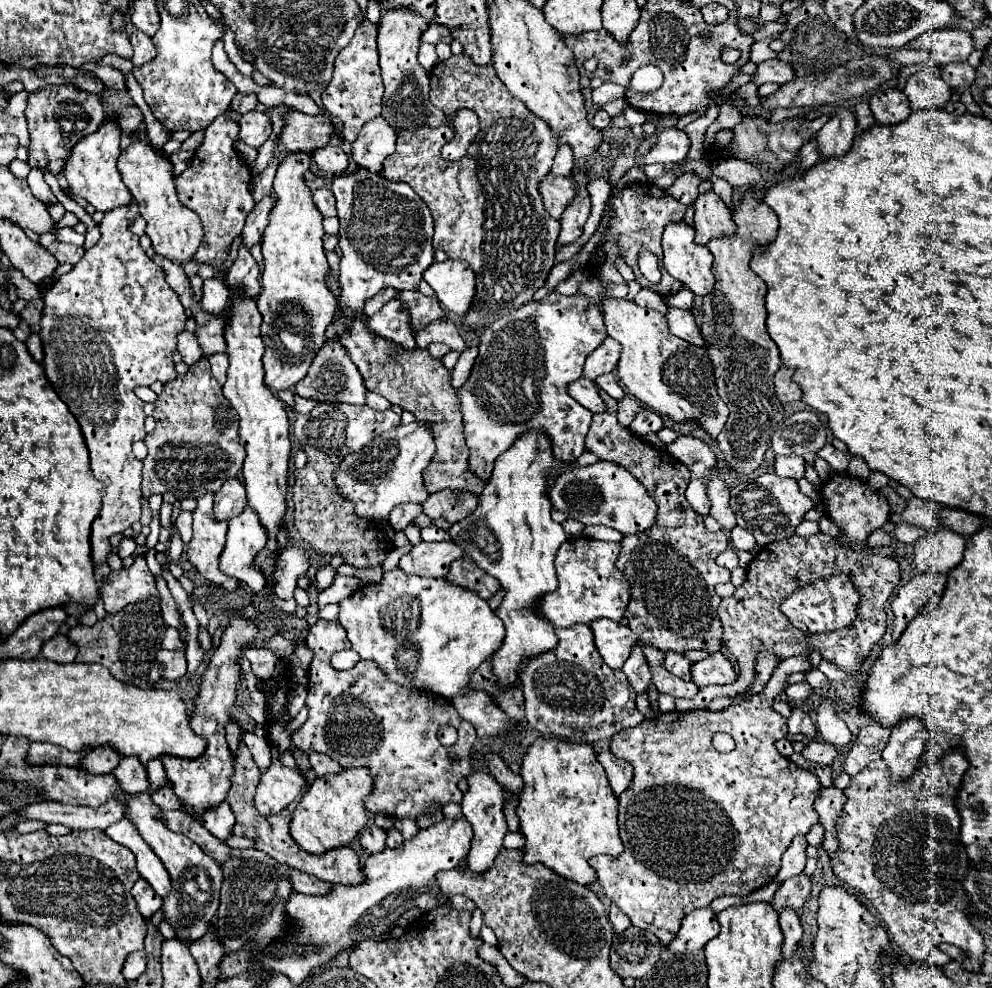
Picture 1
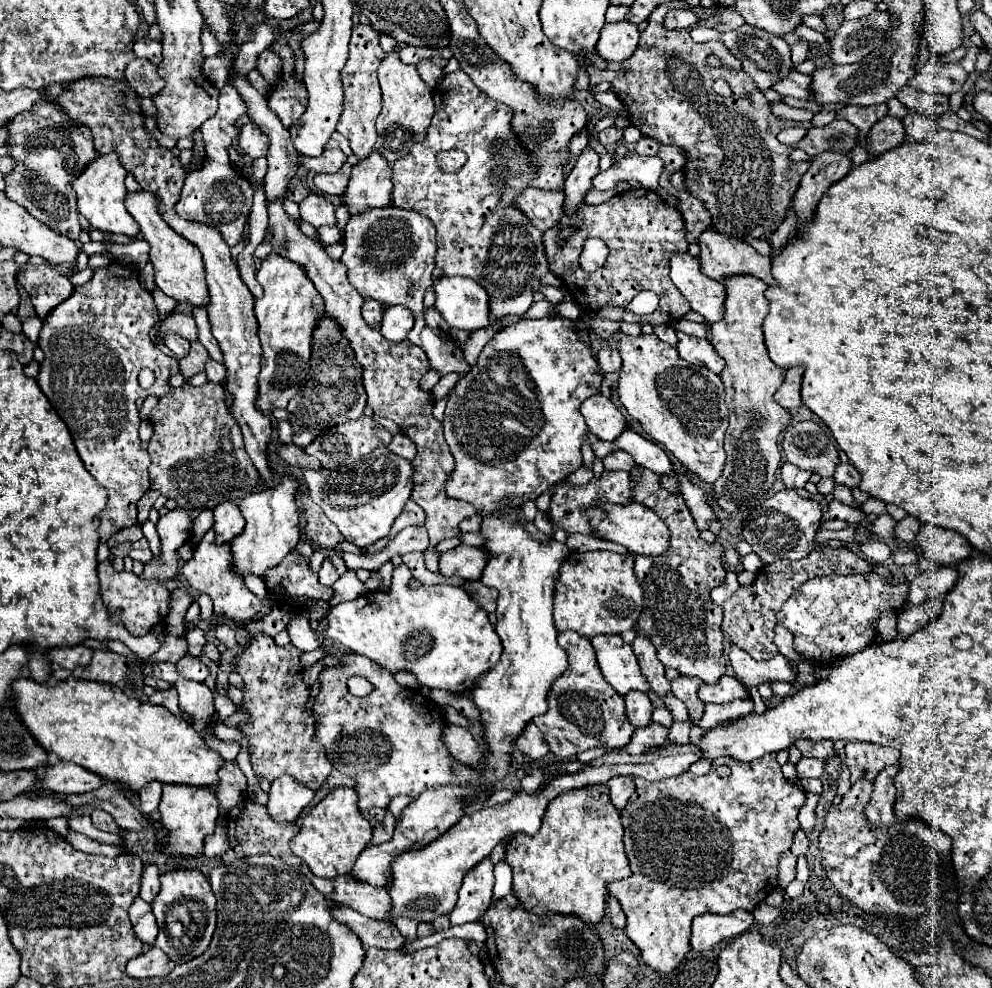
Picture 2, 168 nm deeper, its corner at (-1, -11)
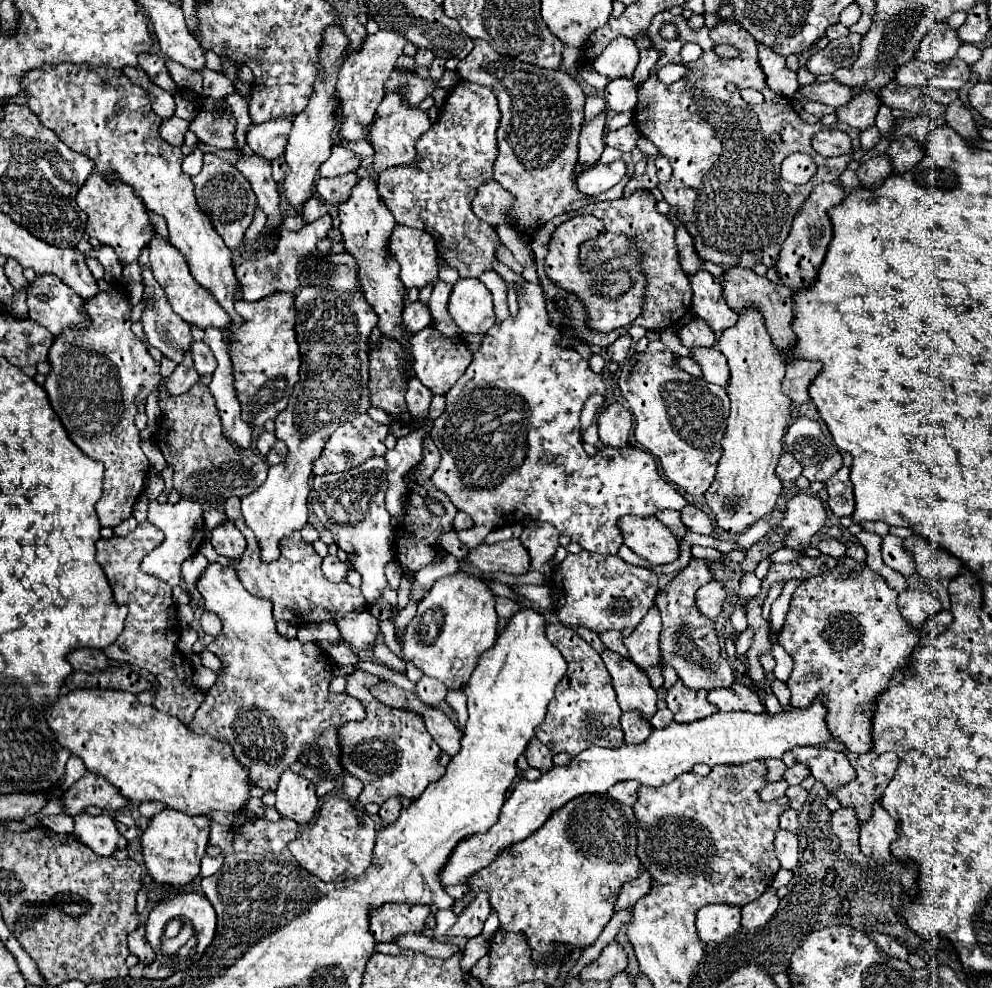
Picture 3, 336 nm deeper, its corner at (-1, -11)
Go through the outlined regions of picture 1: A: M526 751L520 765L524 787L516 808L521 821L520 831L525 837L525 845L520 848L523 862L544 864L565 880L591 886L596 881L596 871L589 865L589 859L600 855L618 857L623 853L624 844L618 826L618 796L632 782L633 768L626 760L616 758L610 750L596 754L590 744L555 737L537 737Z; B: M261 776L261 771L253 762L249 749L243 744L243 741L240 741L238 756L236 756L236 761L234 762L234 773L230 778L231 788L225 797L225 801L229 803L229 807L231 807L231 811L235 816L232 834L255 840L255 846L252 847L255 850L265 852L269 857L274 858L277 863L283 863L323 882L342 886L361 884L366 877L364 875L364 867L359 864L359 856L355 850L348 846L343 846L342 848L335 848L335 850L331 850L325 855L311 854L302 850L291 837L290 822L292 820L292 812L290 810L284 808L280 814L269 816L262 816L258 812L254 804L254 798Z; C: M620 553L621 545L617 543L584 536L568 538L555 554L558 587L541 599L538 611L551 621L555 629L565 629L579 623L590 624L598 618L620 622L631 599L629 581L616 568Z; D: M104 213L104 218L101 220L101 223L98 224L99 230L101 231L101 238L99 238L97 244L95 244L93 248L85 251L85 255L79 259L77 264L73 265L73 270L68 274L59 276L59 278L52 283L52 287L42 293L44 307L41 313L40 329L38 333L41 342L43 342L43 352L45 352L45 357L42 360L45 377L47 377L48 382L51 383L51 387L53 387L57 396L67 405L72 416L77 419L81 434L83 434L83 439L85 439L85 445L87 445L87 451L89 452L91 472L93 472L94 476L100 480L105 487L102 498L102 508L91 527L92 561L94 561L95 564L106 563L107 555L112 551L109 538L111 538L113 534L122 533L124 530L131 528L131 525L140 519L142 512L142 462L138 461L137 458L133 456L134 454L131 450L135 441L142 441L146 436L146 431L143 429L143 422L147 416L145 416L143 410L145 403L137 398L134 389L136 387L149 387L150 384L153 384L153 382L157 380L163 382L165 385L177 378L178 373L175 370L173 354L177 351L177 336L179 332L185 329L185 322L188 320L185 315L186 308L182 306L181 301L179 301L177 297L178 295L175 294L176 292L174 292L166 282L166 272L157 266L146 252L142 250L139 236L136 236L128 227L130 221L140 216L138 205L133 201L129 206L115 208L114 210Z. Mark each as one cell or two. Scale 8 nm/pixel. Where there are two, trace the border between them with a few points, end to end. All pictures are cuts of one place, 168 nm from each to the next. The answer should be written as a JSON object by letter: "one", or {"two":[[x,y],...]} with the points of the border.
{"A":{"two":[[596,754],[595,757],[606,774],[610,788],[617,797]]},"B":"one","C":"one","D":"one"}

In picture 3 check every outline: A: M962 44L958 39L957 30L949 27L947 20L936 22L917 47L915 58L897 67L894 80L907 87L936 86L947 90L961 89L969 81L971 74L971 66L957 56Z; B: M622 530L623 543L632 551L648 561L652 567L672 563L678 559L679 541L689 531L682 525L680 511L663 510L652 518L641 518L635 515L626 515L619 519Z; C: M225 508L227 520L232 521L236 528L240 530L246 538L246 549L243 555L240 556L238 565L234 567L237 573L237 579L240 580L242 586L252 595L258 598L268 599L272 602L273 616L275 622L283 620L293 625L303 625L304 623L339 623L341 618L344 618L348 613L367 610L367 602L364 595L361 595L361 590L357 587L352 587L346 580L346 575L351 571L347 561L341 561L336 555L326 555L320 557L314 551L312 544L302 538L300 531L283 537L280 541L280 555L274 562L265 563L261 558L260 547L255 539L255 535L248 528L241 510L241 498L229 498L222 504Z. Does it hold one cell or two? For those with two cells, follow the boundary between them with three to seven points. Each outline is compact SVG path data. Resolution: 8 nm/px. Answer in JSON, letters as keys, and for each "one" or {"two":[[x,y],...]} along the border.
{"A":{"two":[[956,56],[941,63],[926,62],[914,58]]},"B":{"two":[[655,518],[667,528],[679,540]]},"C":{"two":[[323,558],[320,564],[321,573],[332,582],[344,582]]}}

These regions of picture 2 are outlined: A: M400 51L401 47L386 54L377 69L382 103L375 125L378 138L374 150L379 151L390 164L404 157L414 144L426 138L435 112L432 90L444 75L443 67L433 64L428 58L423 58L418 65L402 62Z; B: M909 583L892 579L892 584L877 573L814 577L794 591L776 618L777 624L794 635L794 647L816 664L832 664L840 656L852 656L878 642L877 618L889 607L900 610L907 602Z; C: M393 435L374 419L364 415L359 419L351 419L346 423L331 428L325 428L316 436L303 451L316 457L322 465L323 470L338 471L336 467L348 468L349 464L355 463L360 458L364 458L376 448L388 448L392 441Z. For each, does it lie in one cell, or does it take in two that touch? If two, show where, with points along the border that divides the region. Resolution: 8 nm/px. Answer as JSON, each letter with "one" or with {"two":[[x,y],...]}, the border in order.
{"A":{"two":[[417,65],[417,73],[432,89]]},"B":"one","C":"one"}

